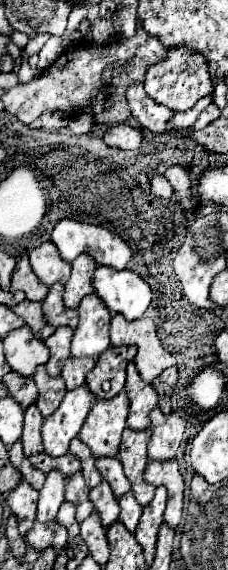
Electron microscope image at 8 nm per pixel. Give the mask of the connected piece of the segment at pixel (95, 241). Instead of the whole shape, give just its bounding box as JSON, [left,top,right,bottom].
[51,219,131,271]

